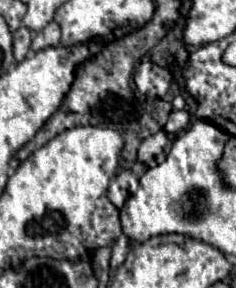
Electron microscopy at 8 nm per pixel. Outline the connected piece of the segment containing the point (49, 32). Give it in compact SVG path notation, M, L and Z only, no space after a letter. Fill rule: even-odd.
M51 21L51 23L41 31L41 35L43 35L43 41L45 41L47 47L57 47L57 45L59 45L59 39L61 39L61 29L59 29L59 25L57 25L55 21Z

